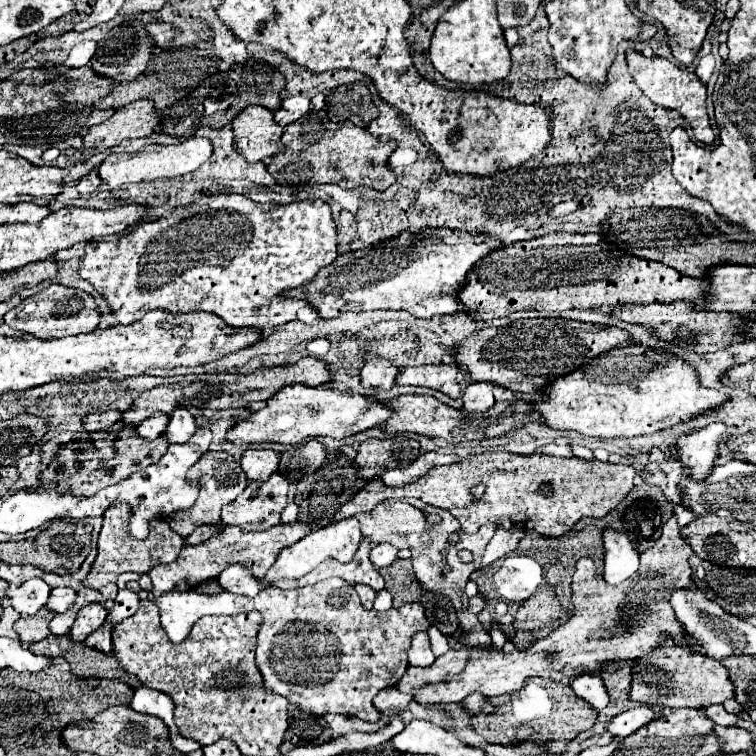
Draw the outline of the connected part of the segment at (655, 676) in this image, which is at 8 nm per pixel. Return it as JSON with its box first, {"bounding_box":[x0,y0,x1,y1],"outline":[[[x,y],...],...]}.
{"bounding_box":[633,646,733,708],"outline":[[[685,646],[657,648],[651,654],[633,662],[633,702],[667,708],[701,708],[711,704],[723,704],[729,698],[733,698],[733,686],[727,668],[719,660],[703,654],[693,654]]]}

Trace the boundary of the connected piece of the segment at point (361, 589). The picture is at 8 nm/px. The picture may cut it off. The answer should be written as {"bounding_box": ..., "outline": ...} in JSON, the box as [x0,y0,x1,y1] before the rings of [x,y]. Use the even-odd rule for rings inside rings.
{"bounding_box":[355,584,375,610],"outline":[[[357,584],[355,586],[359,598],[361,598],[361,604],[365,606],[365,610],[371,610],[373,608],[373,600],[375,600],[375,590],[371,590],[369,586],[363,586],[363,584]]]}

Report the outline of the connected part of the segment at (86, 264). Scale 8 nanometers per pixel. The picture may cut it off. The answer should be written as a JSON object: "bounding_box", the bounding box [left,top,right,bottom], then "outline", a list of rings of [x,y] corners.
{"bounding_box":[79,194,337,332],"outline":[[[217,194],[217,196],[203,196],[199,202],[189,204],[189,206],[181,206],[175,208],[167,214],[163,214],[161,218],[153,220],[153,222],[143,222],[139,224],[133,232],[129,232],[127,236],[121,236],[119,240],[99,240],[99,242],[87,242],[85,244],[85,256],[79,264],[79,276],[87,282],[93,284],[93,288],[107,300],[107,306],[111,308],[111,312],[115,314],[119,324],[131,324],[135,320],[139,320],[145,312],[149,310],[165,310],[165,312],[213,312],[219,318],[225,320],[227,326],[235,326],[235,328],[255,328],[259,332],[271,330],[279,324],[297,320],[297,310],[307,306],[307,302],[303,300],[293,300],[293,298],[281,298],[283,290],[291,290],[291,288],[299,288],[307,282],[311,282],[311,278],[315,278],[315,274],[329,266],[333,260],[337,258],[337,228],[335,222],[331,218],[331,208],[327,202],[323,200],[303,200],[303,202],[293,202],[293,204],[257,204],[241,194]]]}

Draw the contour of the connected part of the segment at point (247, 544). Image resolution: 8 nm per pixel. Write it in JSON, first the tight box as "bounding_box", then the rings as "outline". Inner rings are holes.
{"bounding_box":[149,522,319,596],"outline":[[[303,522],[279,524],[265,532],[243,532],[243,530],[239,530],[239,526],[223,526],[223,532],[209,538],[207,542],[201,542],[197,546],[185,546],[175,562],[159,564],[159,566],[151,568],[149,576],[153,580],[153,596],[161,596],[163,592],[173,592],[173,590],[177,590],[177,592],[195,590],[201,582],[219,578],[223,568],[233,566],[233,564],[247,566],[251,570],[251,574],[259,580],[259,578],[263,578],[263,574],[267,574],[267,568],[273,566],[279,550],[293,546],[297,540],[301,540],[303,536],[307,536],[309,532],[313,532],[317,528],[319,528],[317,524],[307,526]]]}

